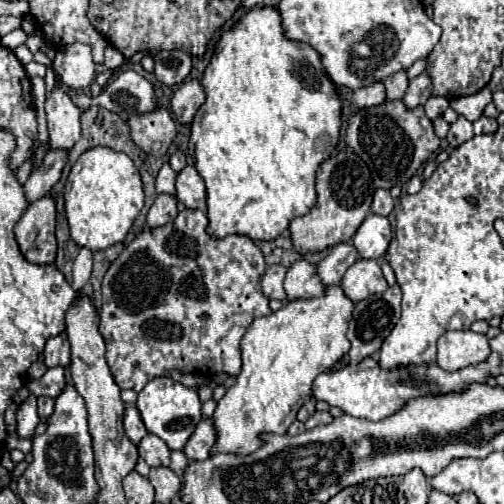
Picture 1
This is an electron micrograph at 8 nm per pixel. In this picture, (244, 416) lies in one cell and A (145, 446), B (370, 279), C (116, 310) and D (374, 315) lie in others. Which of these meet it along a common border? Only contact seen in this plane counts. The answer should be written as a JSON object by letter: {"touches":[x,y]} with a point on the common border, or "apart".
{"A":"apart","B":{"touches":[346,294]},"C":{"touches":[242,339]},"D":{"touches":[347,329]}}

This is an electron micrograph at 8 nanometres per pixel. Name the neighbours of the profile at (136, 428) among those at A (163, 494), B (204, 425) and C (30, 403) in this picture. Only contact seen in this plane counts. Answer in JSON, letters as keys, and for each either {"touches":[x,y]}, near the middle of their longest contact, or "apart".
{"A":"apart","B":"apart","C":"apart"}

